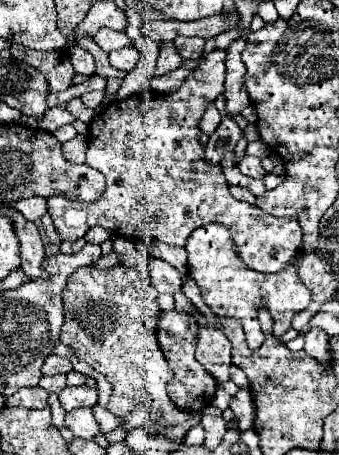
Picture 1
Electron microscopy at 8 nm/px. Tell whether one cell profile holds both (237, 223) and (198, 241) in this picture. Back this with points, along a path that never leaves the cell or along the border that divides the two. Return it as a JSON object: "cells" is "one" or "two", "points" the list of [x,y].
{"cells":"two","points":[[184,247],[193,230],[207,224],[217,223],[222,224],[222,227],[226,227],[230,232],[230,239],[233,240],[234,249],[238,254]]}

